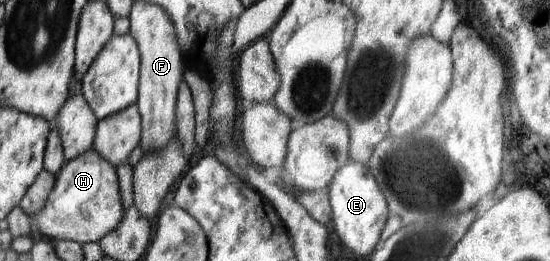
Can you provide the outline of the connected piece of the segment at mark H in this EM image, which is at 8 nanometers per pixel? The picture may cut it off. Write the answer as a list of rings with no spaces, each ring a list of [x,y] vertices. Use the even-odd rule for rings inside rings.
[[[87,150],[78,158],[67,160],[55,176],[55,186],[47,196],[43,210],[31,216],[31,224],[46,240],[52,243],[74,241],[79,244],[99,243],[107,234],[118,229],[123,219],[123,200],[117,186],[116,168],[97,151]]]

